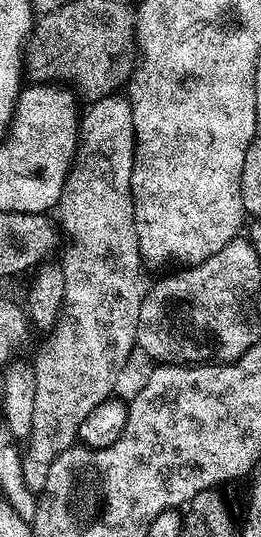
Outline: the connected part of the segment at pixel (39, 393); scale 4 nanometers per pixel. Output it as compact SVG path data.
M109 93L102 96L101 99L91 100L87 105L89 107L86 107L81 120L81 144L78 148L72 170L68 173L68 180L64 183L62 197L58 204L58 212L60 211L60 219L58 218L59 226L62 228L63 234L65 231L72 238L72 248L65 253L64 260L62 260L64 269L64 306L60 322L56 324L51 332L50 338L52 340L49 341L48 348L37 357L36 367L34 366L36 388L34 389L33 431L26 445L26 452L22 457L24 461L24 481L34 493L43 492L46 485L46 477L50 477L50 467L54 465L54 461L67 447L73 446L77 442L82 421L86 421L86 417L90 417L90 413L94 413L94 409L98 409L98 405L102 405L102 401L106 401L113 394L112 386L116 383L116 370L131 357L132 351L135 352L137 350L136 330L138 329L138 313L146 294L146 282L144 283L145 264L142 262L140 246L138 245L138 233L136 232L136 222L134 221L134 205L132 204L132 166L136 164L136 130L134 129L132 103L129 101L127 94Z

